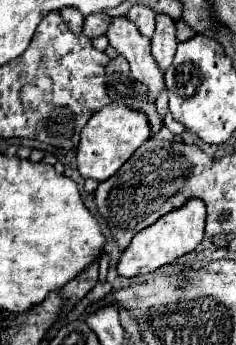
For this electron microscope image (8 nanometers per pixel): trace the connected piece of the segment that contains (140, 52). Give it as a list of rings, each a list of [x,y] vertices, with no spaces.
[[[114,17],[112,25],[106,31],[106,37],[116,53],[126,57],[134,79],[148,89],[146,99],[156,101],[164,91],[164,73],[152,59],[150,39],[140,35],[136,25],[126,17]]]

